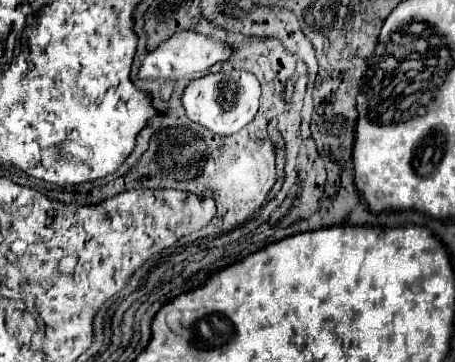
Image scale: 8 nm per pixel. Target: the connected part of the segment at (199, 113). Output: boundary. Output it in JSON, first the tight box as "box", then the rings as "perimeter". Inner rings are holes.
{"box":[182,70,260,136],"perimeter":[[[240,70],[214,72],[196,78],[186,86],[182,94],[182,108],[192,122],[208,128],[214,134],[230,136],[240,128],[244,128],[256,116],[258,98],[260,98],[260,84],[254,74]]]}

